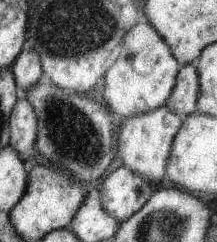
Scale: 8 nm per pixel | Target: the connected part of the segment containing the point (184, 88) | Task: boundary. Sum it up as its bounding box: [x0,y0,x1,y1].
[165,63,199,120]

